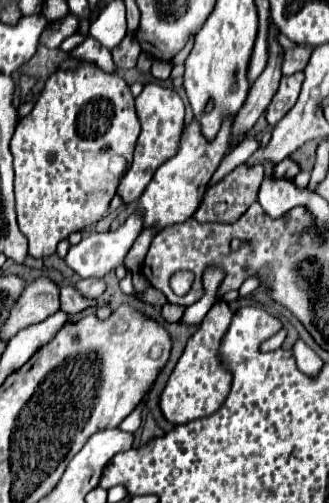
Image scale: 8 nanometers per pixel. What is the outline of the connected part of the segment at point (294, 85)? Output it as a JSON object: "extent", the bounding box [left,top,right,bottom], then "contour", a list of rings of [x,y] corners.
{"extent":[266,73,304,125],"contour":[[[304,73],[282,77],[272,103],[266,109],[266,121],[270,125],[276,125],[294,107],[294,103],[298,101],[298,95],[300,95],[302,81],[304,81]]]}

